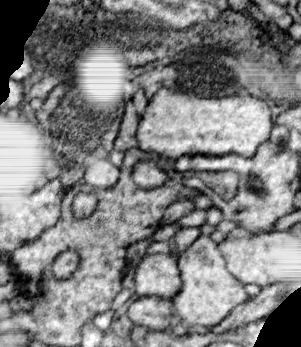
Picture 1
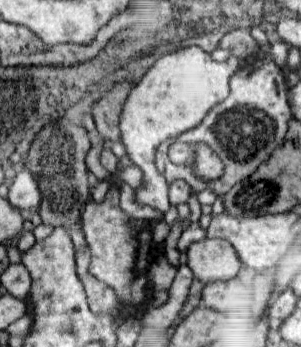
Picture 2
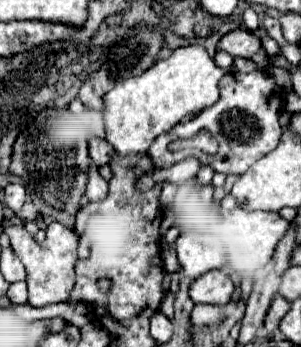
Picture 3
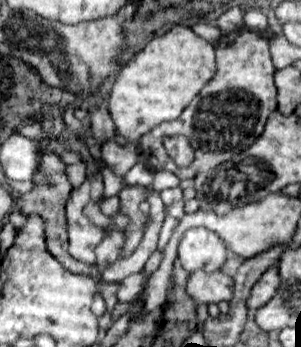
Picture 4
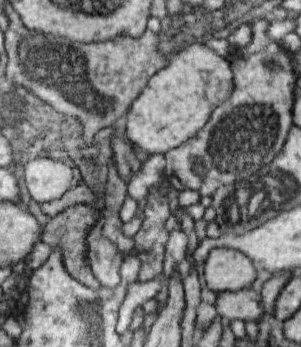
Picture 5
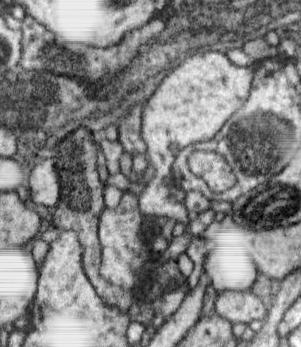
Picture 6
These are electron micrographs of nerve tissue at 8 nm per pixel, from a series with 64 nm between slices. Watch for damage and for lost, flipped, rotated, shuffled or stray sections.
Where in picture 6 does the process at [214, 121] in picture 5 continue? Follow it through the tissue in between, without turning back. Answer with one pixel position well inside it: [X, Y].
[273, 123]

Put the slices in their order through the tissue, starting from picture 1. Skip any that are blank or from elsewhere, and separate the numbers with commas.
1, 3, 2, 6, 4, 5

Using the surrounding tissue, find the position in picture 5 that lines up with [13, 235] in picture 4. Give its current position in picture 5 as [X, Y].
[36, 259]

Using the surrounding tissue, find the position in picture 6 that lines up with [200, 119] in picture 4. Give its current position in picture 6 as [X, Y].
[234, 143]

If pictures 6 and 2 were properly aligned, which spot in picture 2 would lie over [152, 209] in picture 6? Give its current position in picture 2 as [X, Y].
[139, 206]

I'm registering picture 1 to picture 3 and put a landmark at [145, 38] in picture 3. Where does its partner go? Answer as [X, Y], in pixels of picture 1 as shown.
[224, 69]

